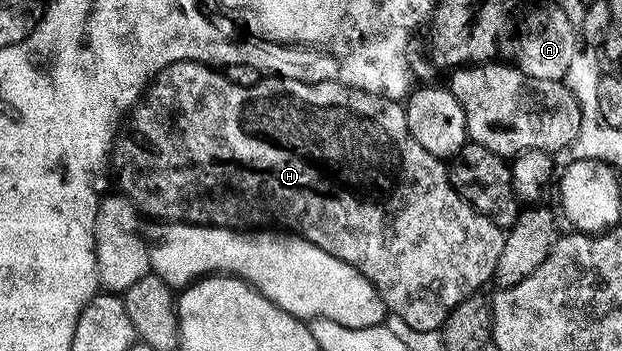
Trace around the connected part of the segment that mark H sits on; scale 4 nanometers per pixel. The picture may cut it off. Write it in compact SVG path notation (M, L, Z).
M174 62L171 66L166 66L163 70L159 70L158 73L150 79L142 97L138 99L136 105L129 111L124 125L115 133L108 155L108 166L112 171L113 181L114 178L118 181L119 187L117 186L117 189L121 191L125 197L129 198L141 213L143 210L144 213L151 214L154 218L162 218L158 220L161 220L163 223L197 222L203 226L254 228L259 225L258 214L262 218L271 218L274 222L287 222L287 224L290 225L287 227L289 227L293 233L302 235L307 242L315 242L317 246L324 248L324 252L328 252L332 256L344 260L344 264L356 268L356 272L363 274L376 288L376 292L381 296L387 311L389 311L393 317L404 320L404 324L408 324L408 328L412 328L413 330L437 331L439 327L441 327L442 321L449 316L450 310L456 308L456 304L460 304L465 298L477 295L479 291L481 291L478 289L481 288L482 282L489 283L491 281L494 269L496 268L496 260L500 260L500 251L504 249L504 240L506 239L503 227L496 225L492 220L488 220L488 216L484 216L478 210L472 209L471 206L459 196L454 185L450 183L450 172L447 163L441 158L432 156L432 152L424 152L424 148L420 148L420 144L416 144L416 140L412 140L412 136L406 127L406 111L401 101L394 101L380 95L369 94L366 91L361 91L360 88L348 87L336 82L310 83L287 77L266 76L251 86L241 86L240 84L232 84L226 79L226 75L221 69L208 66L205 62Z

